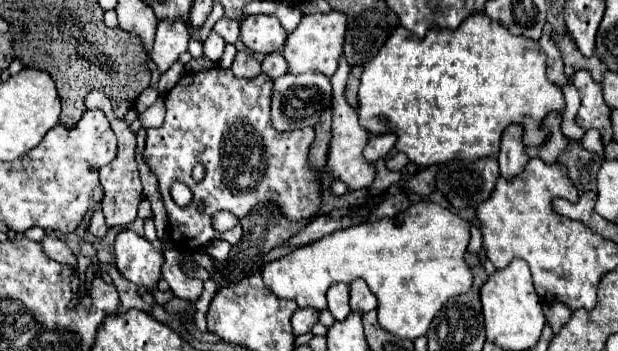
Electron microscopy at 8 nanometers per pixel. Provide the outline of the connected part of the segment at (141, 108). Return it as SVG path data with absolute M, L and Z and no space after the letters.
M149 86L149 88L145 88L145 90L141 92L141 96L137 98L137 104L135 104L137 114L145 112L145 110L147 110L155 100L157 100L157 96L159 96L159 94L157 94L157 90L155 90L155 88L151 88L151 86Z

